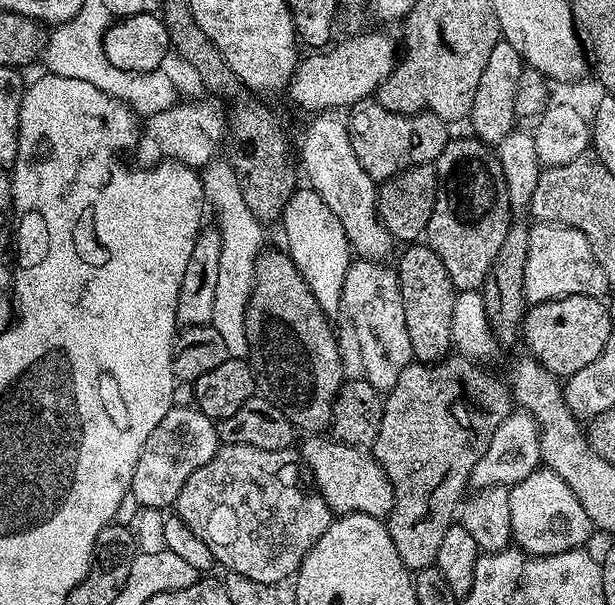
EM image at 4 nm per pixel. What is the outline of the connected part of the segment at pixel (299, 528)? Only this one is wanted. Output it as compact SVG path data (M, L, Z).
M224 445L217 450L214 458L206 461L206 465L202 465L202 469L194 469L194 473L190 473L190 477L186 477L186 485L182 485L182 493L178 493L174 511L182 521L186 521L186 525L190 525L190 529L194 529L194 534L197 537L202 537L202 541L206 541L206 545L210 545L210 553L219 566L221 563L224 569L234 573L242 573L242 577L250 577L254 581L280 585L283 579L291 580L300 570L300 562L304 560L308 550L316 544L318 537L322 537L322 533L326 533L326 529L334 518L333 511L329 509L320 494L312 489L304 492L304 487L300 484L300 471L302 475L302 463L295 450L263 451L246 445Z

